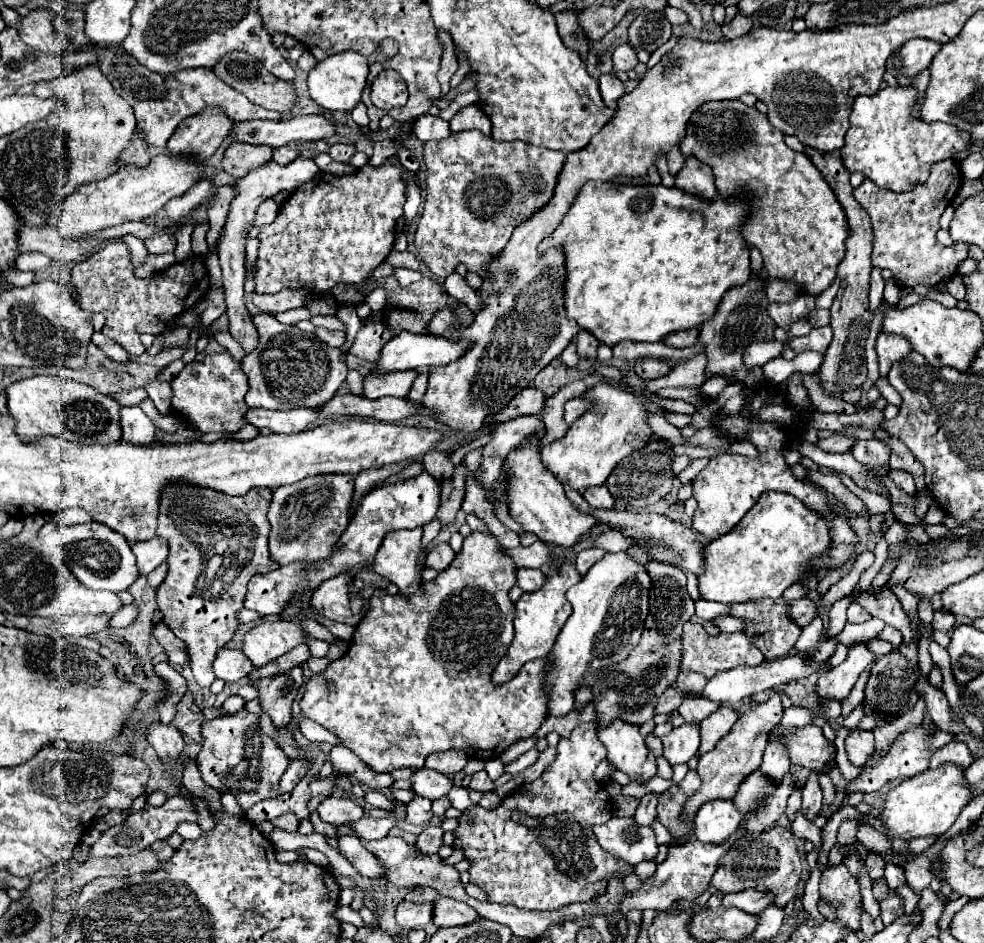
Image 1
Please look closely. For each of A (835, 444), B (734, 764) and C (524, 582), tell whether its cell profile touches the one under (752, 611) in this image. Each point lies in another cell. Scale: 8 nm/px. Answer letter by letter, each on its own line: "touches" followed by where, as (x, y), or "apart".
A: apart
B: apart
C: apart

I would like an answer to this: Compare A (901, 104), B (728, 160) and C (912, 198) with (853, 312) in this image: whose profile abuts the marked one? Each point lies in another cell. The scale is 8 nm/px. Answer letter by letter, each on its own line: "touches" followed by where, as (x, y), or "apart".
A: touches (844, 162)
B: touches (838, 203)
C: touches (870, 223)

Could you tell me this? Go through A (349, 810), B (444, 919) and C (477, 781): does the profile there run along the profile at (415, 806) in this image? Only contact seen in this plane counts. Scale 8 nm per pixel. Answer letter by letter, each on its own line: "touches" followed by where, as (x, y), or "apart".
A: apart
B: apart
C: apart

